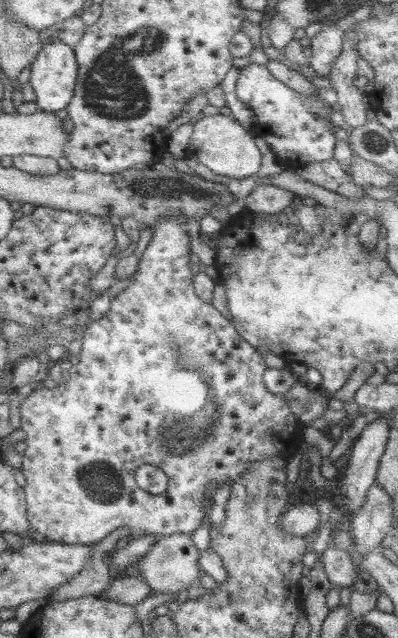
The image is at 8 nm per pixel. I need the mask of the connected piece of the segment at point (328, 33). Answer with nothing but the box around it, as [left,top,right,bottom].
[307,16,344,78]

